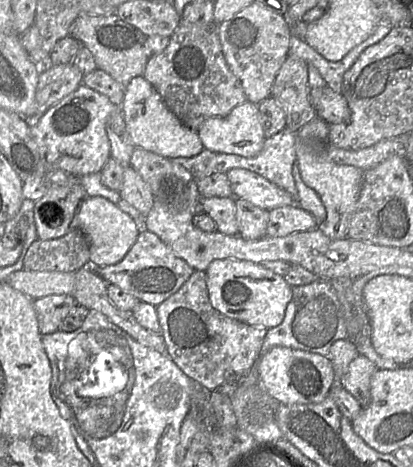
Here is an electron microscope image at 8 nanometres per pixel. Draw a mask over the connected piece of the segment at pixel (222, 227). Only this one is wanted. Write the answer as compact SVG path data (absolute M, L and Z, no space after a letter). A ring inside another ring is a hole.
M200 196L200 208L216 223L217 230L228 236L238 236L239 229L236 220L236 198L203 198Z

